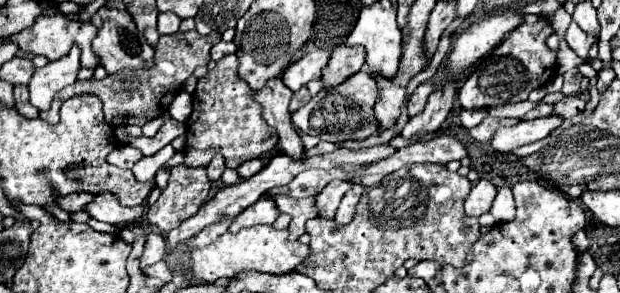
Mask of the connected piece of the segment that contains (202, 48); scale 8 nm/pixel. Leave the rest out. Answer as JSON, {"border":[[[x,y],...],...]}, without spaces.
{"border":[[[196,30],[192,32],[176,32],[168,36],[160,36],[158,44],[154,46],[154,66],[148,70],[140,70],[140,74],[108,74],[104,80],[84,80],[84,82],[74,82],[72,86],[66,86],[60,90],[48,112],[40,112],[40,118],[56,124],[58,122],[58,110],[62,102],[68,98],[80,94],[80,92],[92,92],[104,102],[104,116],[110,126],[144,126],[148,120],[154,120],[168,112],[172,100],[176,94],[182,90],[184,82],[192,76],[192,72],[198,66],[206,66],[210,62],[210,48],[220,42],[220,34],[212,32],[208,36],[200,36]]]}

